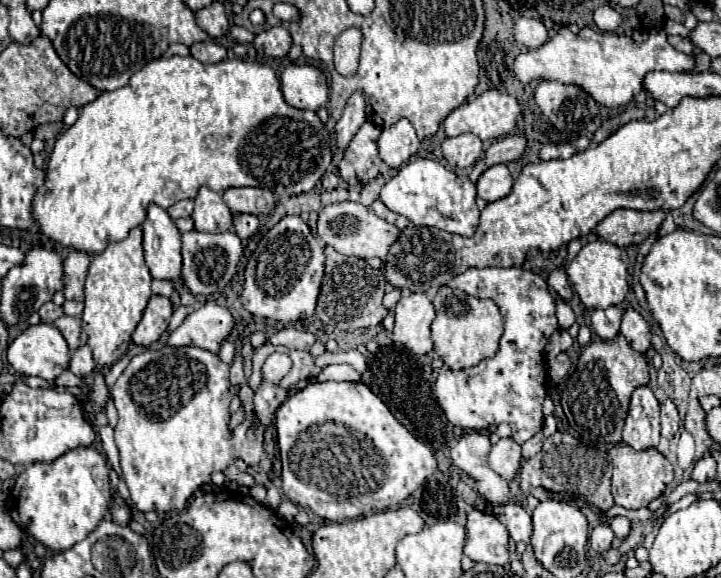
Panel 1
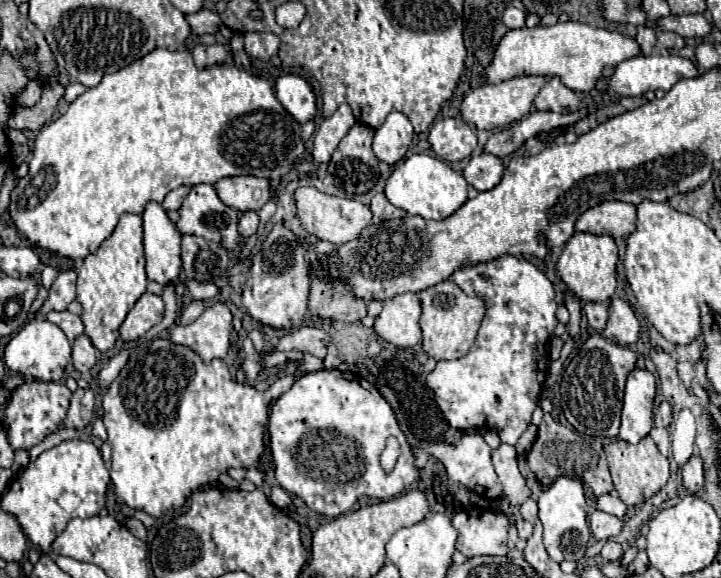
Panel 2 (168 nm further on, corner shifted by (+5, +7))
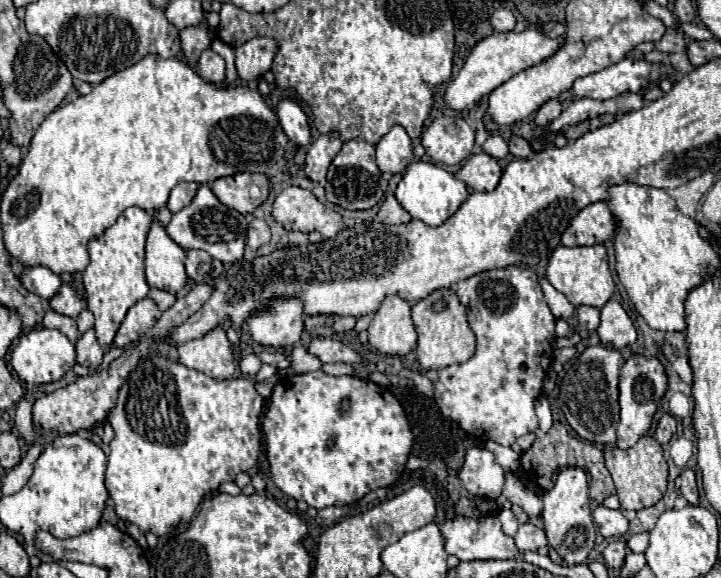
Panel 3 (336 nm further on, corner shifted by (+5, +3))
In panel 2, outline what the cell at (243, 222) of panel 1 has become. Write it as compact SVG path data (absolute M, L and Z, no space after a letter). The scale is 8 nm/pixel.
M242 212L238 230L240 230L242 238L250 238L258 230L258 214L256 212Z

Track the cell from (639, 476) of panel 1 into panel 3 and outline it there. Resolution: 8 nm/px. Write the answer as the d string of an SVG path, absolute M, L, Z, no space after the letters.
M664 414L658 422L658 428L652 436L642 436L632 448L620 450L620 448L606 448L604 458L606 458L606 468L612 474L612 480L616 484L616 492L620 498L620 506L624 510L642 510L648 506L654 506L666 492L666 480L668 480L668 464L662 454L662 446L670 442L670 438L676 434L676 420L670 414Z

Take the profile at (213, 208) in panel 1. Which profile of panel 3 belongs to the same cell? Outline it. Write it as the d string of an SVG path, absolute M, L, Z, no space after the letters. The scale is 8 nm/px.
M202 184L192 204L172 214L172 220L166 226L166 232L184 250L206 250L212 258L218 258L224 264L234 264L244 254L248 224L250 224L248 216L224 206L214 196L214 192L206 184Z

